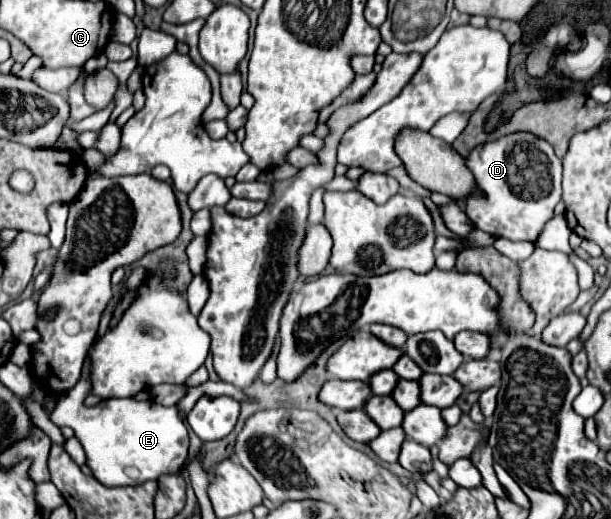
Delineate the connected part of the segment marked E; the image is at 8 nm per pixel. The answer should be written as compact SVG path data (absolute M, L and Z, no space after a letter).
M84 378L66 394L60 396L58 406L52 410L50 420L56 426L70 426L76 438L82 442L88 458L88 466L94 472L94 478L106 486L136 486L146 480L158 480L160 474L182 470L188 458L188 428L178 416L176 406L166 408L158 402L136 402L134 398L110 398L102 400L98 406L84 406Z

